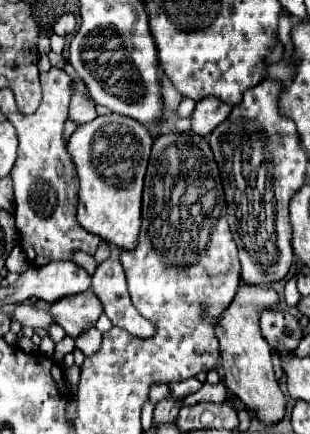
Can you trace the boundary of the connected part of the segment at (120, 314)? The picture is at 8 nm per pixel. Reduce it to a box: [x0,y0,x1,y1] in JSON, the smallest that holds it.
[92,252,154,338]

